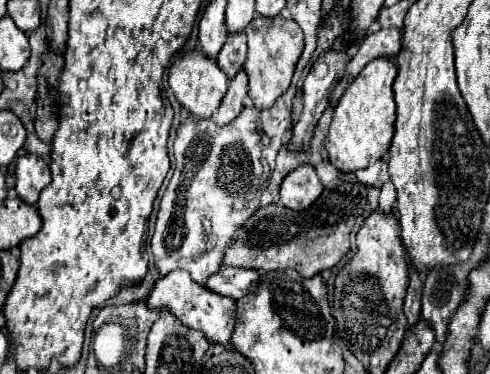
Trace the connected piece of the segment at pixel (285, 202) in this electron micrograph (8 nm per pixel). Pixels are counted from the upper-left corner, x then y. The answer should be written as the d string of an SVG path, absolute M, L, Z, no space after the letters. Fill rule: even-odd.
M303 164L287 174L281 184L281 200L279 204L291 208L293 212L307 210L323 192L323 186L315 174L311 164Z

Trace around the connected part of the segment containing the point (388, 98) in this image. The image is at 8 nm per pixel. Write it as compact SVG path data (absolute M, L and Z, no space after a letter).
M377 58L359 72L359 76L339 98L333 110L325 148L329 152L329 162L341 172L355 172L359 168L367 168L369 164L381 160L383 154L389 150L395 124L395 101L391 88L395 76L395 62L391 58Z

